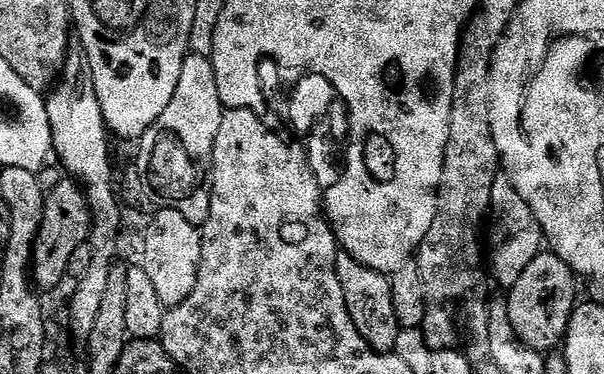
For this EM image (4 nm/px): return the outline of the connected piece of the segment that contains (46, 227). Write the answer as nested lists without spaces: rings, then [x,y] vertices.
[[[65,180],[51,189],[49,186],[44,203],[44,215],[34,240],[32,281],[39,290],[54,289],[62,280],[67,280],[70,272],[68,259],[72,259],[72,251],[76,251],[76,247],[85,245],[90,240],[91,215],[90,207],[86,204],[86,194],[77,181]]]

